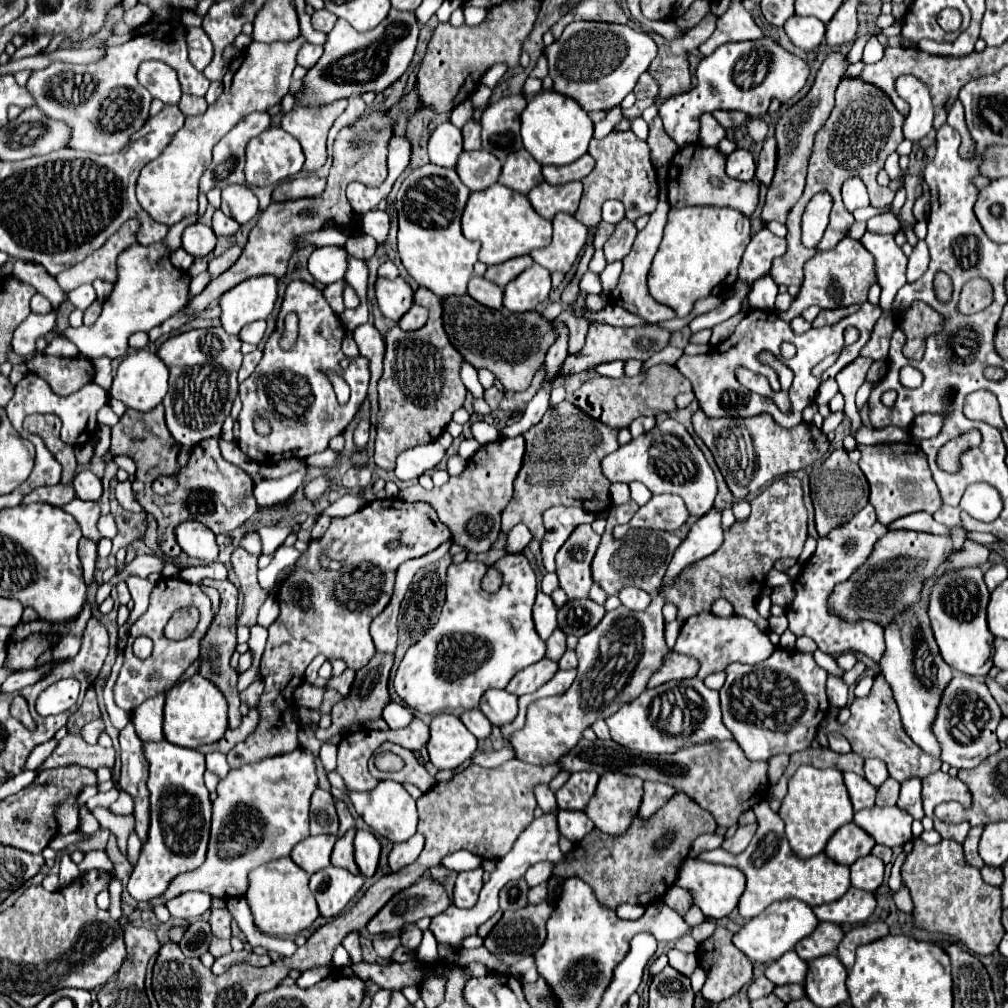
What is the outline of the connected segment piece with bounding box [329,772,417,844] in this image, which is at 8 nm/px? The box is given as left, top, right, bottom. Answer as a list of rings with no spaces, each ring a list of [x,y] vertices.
[[[337,772],[329,774],[329,782],[333,788],[341,790],[343,794],[349,794],[357,814],[365,820],[365,824],[369,824],[377,834],[385,836],[387,840],[395,842],[405,842],[415,834],[417,828],[417,808],[415,808],[415,800],[409,796],[409,792],[403,788],[403,784],[395,782],[395,780],[383,780],[379,782],[373,790],[365,790],[365,792],[353,792],[345,786],[343,778],[339,778]]]

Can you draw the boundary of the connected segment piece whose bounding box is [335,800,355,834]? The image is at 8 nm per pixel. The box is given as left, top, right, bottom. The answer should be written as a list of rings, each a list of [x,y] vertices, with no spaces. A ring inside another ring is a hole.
[[[335,800],[335,808],[337,808],[337,814],[339,814],[339,822],[341,822],[341,828],[339,830],[345,834],[347,828],[353,828],[355,826],[355,820],[353,820],[353,816],[351,816],[351,812],[345,806],[343,800]]]

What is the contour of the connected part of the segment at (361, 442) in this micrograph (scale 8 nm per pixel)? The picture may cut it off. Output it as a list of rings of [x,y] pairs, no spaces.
[[[361,422],[357,428],[355,428],[355,438],[353,438],[353,442],[355,442],[355,446],[361,450],[361,448],[365,448],[367,446],[367,442],[369,442],[369,424],[367,422]]]

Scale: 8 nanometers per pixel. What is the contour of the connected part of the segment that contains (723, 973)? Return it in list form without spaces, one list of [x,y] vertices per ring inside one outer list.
[[[717,926],[713,936],[709,936],[705,942],[699,944],[697,948],[697,960],[701,962],[705,974],[707,974],[707,980],[701,988],[701,994],[705,998],[711,998],[713,1002],[723,1002],[731,996],[735,996],[745,982],[751,982],[753,980],[753,966],[751,966],[751,960],[739,950],[735,948],[733,944],[733,932],[729,932],[727,928],[723,926]]]

